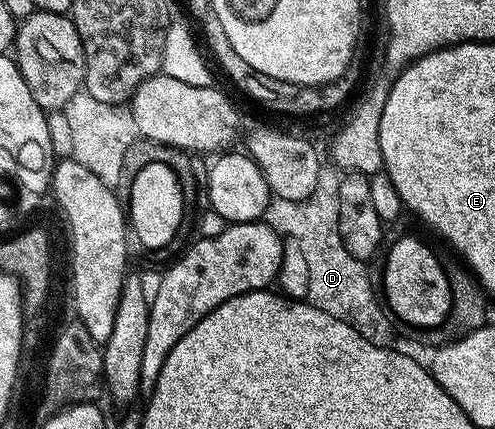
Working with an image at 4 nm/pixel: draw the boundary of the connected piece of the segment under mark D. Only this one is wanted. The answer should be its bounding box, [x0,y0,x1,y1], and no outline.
[280,168,394,349]

